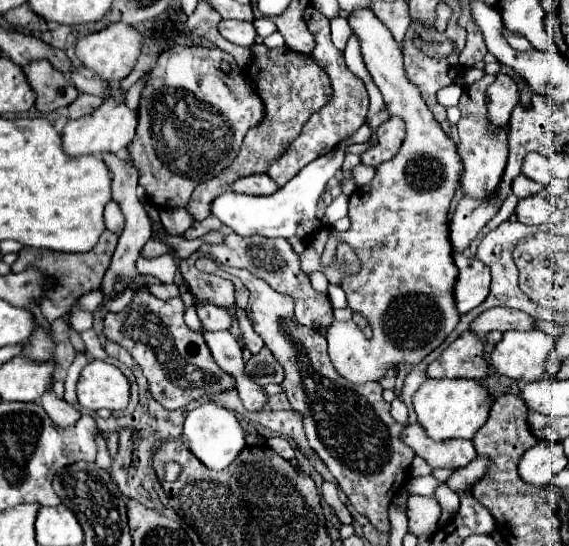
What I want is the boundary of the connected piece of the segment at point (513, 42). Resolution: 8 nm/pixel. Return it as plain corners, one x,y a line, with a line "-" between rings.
504,29
502,34
509,41
509,45
513,49
517,49
517,51
529,51
529,49
533,49
533,45
529,45
529,41
525,41
525,37
521,37
521,33
507,33
507,29

